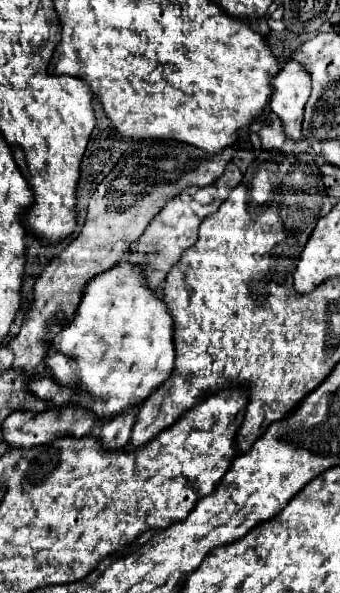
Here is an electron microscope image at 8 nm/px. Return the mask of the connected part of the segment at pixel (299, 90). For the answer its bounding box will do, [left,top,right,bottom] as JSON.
[270,60,310,140]

